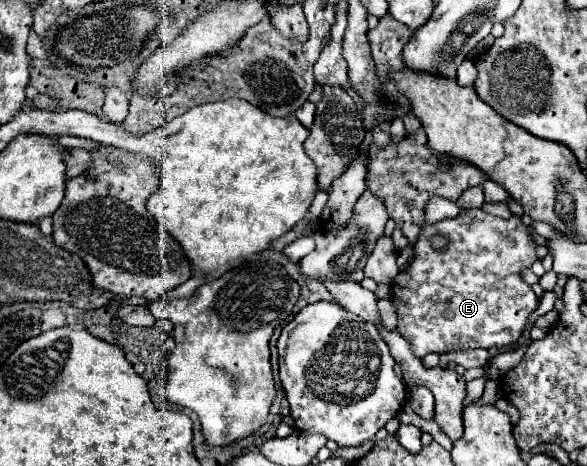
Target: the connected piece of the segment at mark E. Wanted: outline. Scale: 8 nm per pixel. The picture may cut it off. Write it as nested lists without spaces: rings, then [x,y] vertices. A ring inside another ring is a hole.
[[[482,208],[462,210],[452,220],[442,220],[438,224],[424,224],[414,244],[416,258],[406,272],[400,272],[392,284],[392,302],[398,312],[398,330],[410,340],[412,350],[418,358],[430,352],[458,352],[472,348],[490,346],[510,346],[518,342],[528,316],[538,308],[536,294],[530,284],[524,282],[522,270],[532,268],[540,258],[536,256],[536,242],[530,236],[530,228],[520,216],[510,216],[508,220],[496,218]],[[432,238],[446,238],[446,246],[434,248]]]

